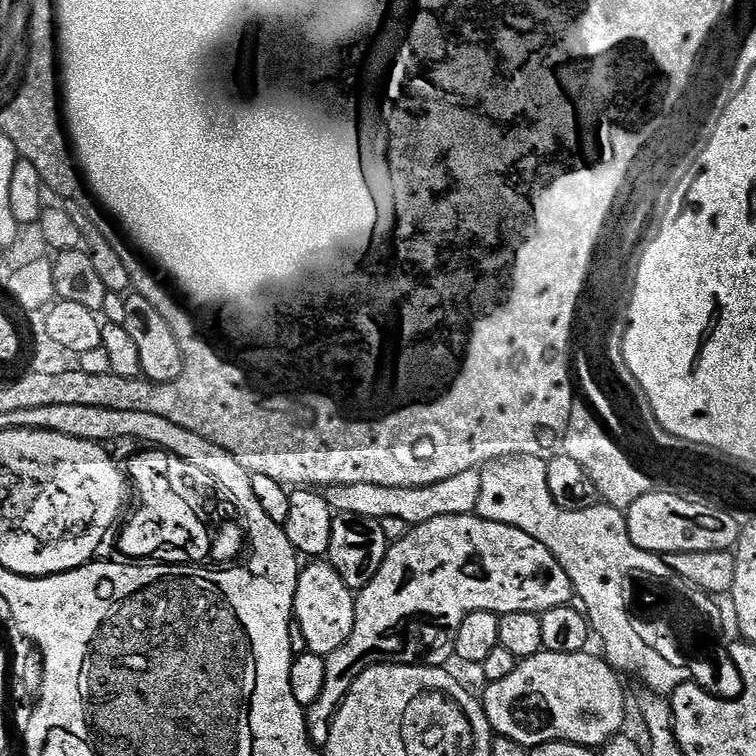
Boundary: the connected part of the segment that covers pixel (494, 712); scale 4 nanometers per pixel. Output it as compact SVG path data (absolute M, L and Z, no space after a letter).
M588 650L578 653L539 652L519 661L513 673L506 678L489 683L484 696L482 695L482 703L493 733L497 737L512 739L527 750L553 742L580 744L593 750L606 745L623 729L620 727L624 724L624 704L620 699L623 698L624 692L620 689L621 677L607 659L599 655L591 656L590 653Z

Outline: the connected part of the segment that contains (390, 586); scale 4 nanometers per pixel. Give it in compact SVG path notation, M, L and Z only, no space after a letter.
M469 514L466 516L430 518L430 522L422 522L421 524L409 527L405 532L408 533L397 544L395 541L389 547L388 553L385 554L385 560L382 562L378 572L374 574L372 580L359 590L356 596L354 630L350 630L350 638L346 638L346 642L342 646L338 646L338 650L334 650L334 654L330 654L325 659L326 678L323 683L322 692L319 694L317 700L306 708L308 737L317 746L327 744L330 738L330 730L332 729L332 720L336 717L336 712L339 710L345 694L350 690L350 686L354 686L356 679L368 668L373 668L379 664L422 664L426 668L444 668L447 665L447 660L452 660L456 655L455 638L459 627L463 620L468 615L474 614L475 611L490 611L496 613L499 617L506 614L514 614L515 612L541 614L550 611L551 608L571 605L573 603L574 593L572 591L572 583L566 574L566 570L562 570L558 558L554 558L554 554L550 554L550 550L546 550L546 546L542 546L542 542L530 538L530 534L526 534L514 526L506 526L502 522L490 522L478 515Z

